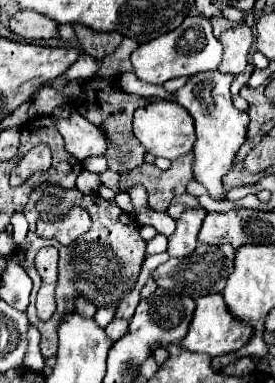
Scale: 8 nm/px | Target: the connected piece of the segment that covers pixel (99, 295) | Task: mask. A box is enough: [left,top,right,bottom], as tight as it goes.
[19,187,145,359]

